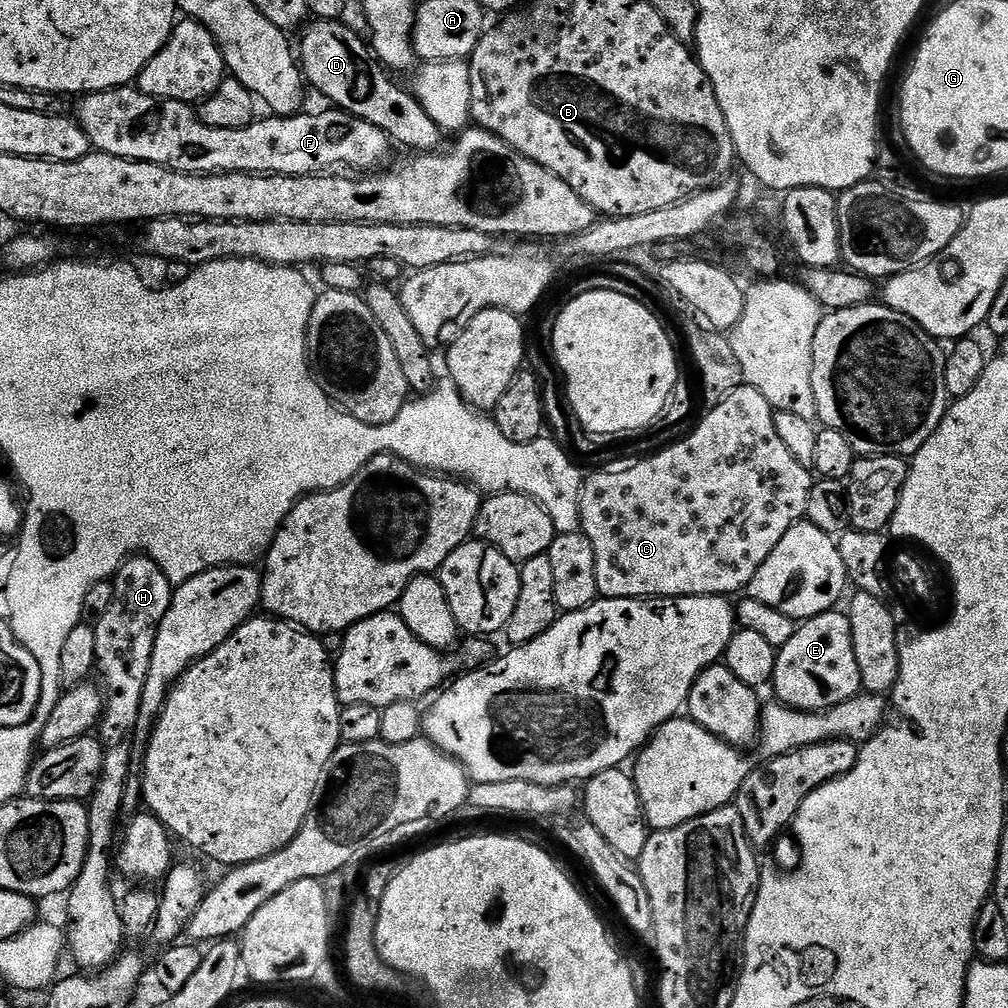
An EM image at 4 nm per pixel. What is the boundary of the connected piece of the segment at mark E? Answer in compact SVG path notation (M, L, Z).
M843 611L823 612L803 621L796 633L776 653L776 669L770 681L776 687L775 699L790 708L801 708L804 712L823 712L835 704L852 700L862 692L862 674L858 670L858 658L854 654L852 627Z

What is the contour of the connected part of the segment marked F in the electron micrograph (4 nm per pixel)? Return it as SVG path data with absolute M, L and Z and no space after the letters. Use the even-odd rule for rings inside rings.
M136 86L111 88L105 92L89 92L80 102L74 119L88 136L88 141L92 143L95 151L127 160L160 164L175 172L258 172L269 176L310 176L343 169L340 167L345 164L348 168L357 168L357 173L372 174L383 169L393 159L393 141L388 139L388 135L381 128L365 120L359 120L349 112L339 110L305 111L303 114L286 117L272 114L267 117L269 120L257 118L238 130L222 130L218 126L203 124L193 105L183 104L177 100L154 98L150 94L142 94Z

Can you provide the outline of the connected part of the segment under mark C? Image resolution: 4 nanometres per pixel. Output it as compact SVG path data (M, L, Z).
M743 383L738 390L729 394L721 404L709 407L708 413L700 420L700 425L685 440L669 446L665 452L652 456L649 460L640 460L621 472L596 472L580 485L580 531L590 538L590 546L594 546L594 574L596 590L601 597L630 598L642 600L654 596L726 596L732 592L743 593L754 574L770 558L774 546L782 542L782 534L790 530L790 526L801 523L808 515L808 503L814 483L813 473L809 465L799 464L786 450L782 438L778 438L778 430L774 430L776 412L766 398L766 394L758 394L754 386Z

